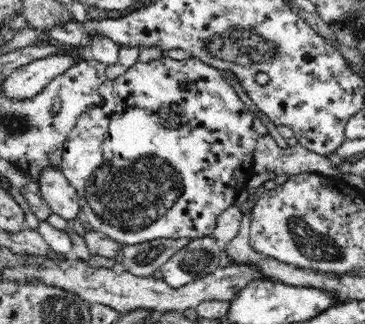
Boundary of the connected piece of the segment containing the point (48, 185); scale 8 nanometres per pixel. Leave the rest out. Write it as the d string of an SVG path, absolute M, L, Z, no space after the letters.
M45 168L41 172L38 184L42 198L51 206L52 213L67 221L73 221L77 217L84 219L76 189L61 169Z

